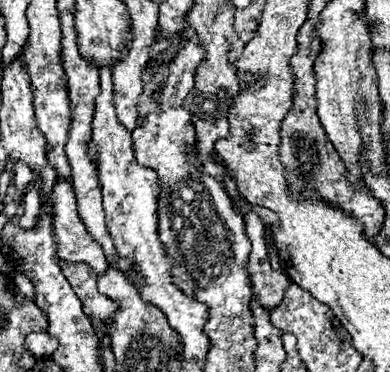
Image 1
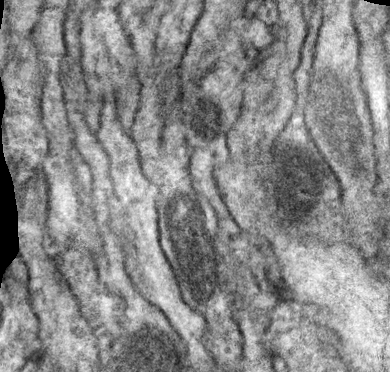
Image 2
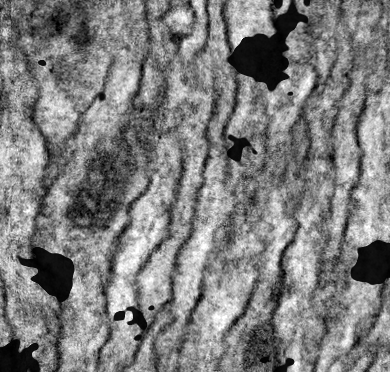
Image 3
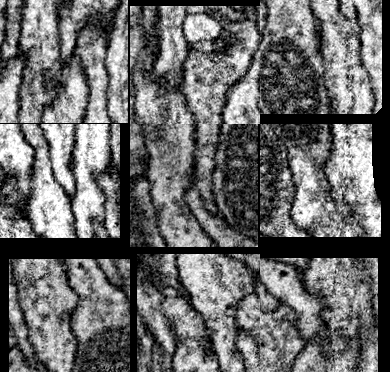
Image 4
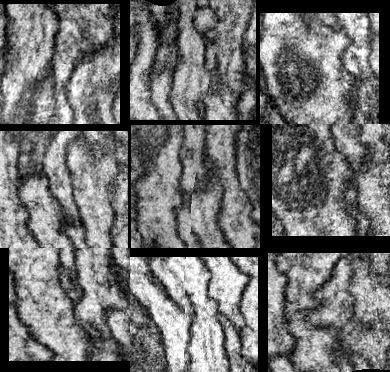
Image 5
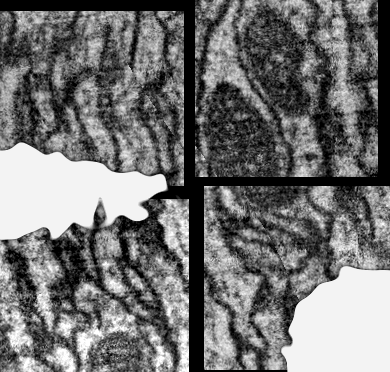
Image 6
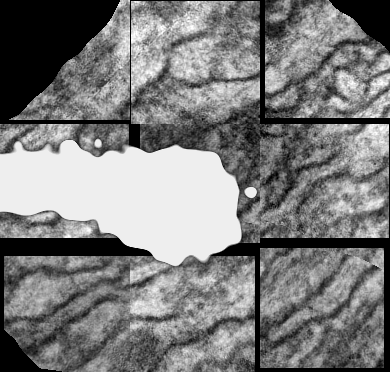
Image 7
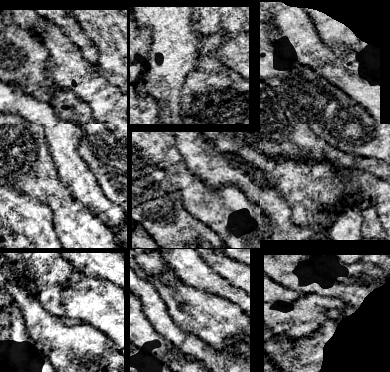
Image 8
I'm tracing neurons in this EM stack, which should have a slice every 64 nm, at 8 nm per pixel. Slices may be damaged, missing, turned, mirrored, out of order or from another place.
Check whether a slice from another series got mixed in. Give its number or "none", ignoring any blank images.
none

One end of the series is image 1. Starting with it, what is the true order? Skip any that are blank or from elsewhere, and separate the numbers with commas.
1, 2, 8, 4, 6, 5, 3, 7

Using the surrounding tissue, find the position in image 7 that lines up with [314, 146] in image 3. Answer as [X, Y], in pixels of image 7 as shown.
[321, 257]

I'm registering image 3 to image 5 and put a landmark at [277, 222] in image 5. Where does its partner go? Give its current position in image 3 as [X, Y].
[117, 238]

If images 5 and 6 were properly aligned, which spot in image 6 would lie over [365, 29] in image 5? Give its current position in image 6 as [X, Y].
[342, 1]

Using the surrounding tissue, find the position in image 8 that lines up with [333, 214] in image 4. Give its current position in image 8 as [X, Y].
[238, 27]

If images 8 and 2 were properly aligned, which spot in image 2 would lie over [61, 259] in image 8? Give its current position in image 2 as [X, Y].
[88, 259]

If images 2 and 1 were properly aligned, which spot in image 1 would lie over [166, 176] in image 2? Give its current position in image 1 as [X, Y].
[164, 163]

